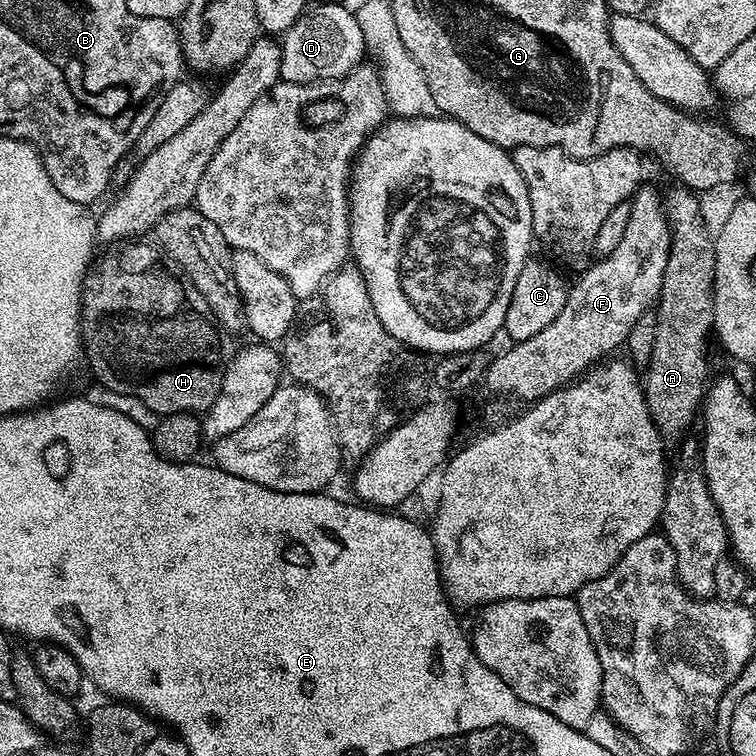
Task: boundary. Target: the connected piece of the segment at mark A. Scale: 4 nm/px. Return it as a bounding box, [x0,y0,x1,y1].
[643,186,716,437]

